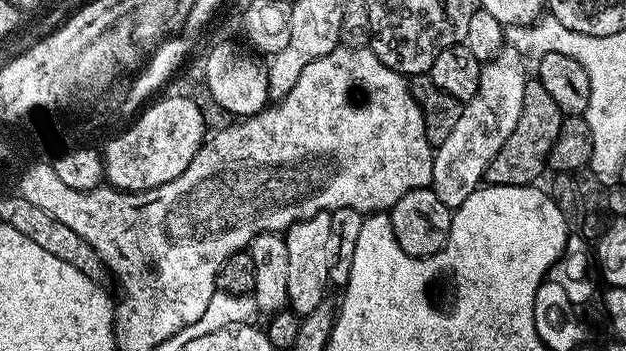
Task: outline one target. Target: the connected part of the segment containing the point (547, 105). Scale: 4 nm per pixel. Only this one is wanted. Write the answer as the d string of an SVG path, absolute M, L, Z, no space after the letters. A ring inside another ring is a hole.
M536 77L527 78L524 85L524 103L520 119L508 139L501 146L492 161L489 161L484 176L491 187L496 185L520 185L528 187L539 182L538 178L548 167L548 153L552 153L552 145L556 142L556 133L560 133L560 125L564 116L560 105L544 90L544 85Z

